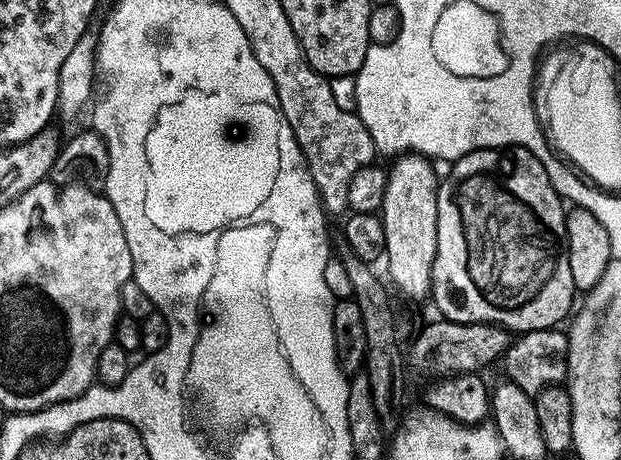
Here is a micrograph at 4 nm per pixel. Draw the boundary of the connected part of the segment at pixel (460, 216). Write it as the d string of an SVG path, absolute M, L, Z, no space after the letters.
M480 148L469 152L452 165L449 177L440 181L437 190L437 253L433 263L433 286L431 300L437 303L442 317L464 324L493 324L513 334L538 332L544 328L557 328L565 315L574 311L575 289L571 278L571 262L567 262L567 242L565 241L566 205L560 194L553 188L551 178L547 178L547 170L543 170L543 162L531 154L526 148Z

